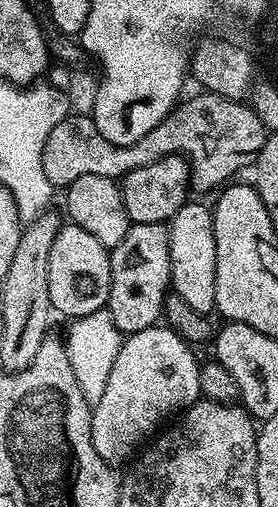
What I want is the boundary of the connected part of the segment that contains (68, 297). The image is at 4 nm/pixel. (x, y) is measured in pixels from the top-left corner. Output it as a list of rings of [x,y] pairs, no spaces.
[[[66,224],[52,240],[52,252],[48,256],[48,296],[50,305],[66,317],[66,320],[83,318],[103,309],[110,301],[112,268],[110,250],[96,236],[84,232],[84,228]]]

